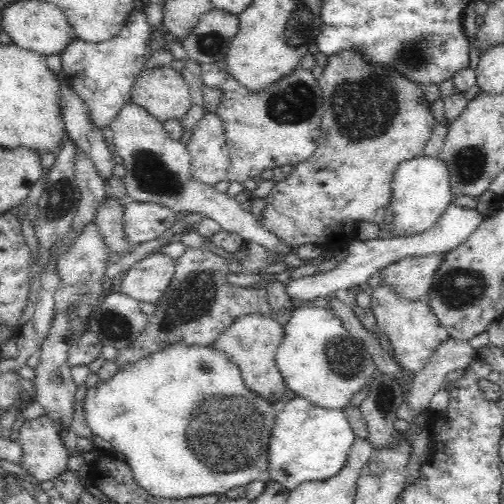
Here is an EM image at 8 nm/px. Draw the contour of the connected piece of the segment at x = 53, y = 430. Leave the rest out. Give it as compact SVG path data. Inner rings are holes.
M46 414L40 415L34 420L19 423L15 429L18 431L18 445L22 450L21 461L17 465L27 476L39 484L52 480L65 470L69 453L62 448L59 441L59 428L49 423Z

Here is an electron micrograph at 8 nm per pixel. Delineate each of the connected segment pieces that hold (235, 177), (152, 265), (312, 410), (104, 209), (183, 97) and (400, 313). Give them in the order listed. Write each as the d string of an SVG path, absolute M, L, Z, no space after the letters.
M299 65L290 76L284 76L262 92L250 92L233 78L226 79L221 87L222 102L216 113L222 123L225 146L229 148L230 162L226 179L230 182L242 183L262 174L264 170L273 170L285 164L296 165L314 154L321 138L323 103L322 89L311 71Z
M159 250L134 263L121 280L121 292L130 298L158 305L175 274L175 260Z
M296 396L275 411L267 451L269 481L292 492L306 481L328 480L336 476L344 468L355 438L344 411L320 408Z
M104 200L102 206L98 208L94 223L97 225L109 252L118 258L134 252L135 246L138 244L130 243L125 238L123 208L117 203L117 200Z
M168 66L141 72L132 86L131 102L162 123L182 120L193 105L186 79Z
M378 288L372 296L372 311L376 320L376 326L380 333L388 339L390 345L389 354L402 370L408 373L418 373L427 368L434 352L443 342L450 339L448 332L438 323L438 318L430 311L426 300L402 301L402 298L394 296L392 292Z

